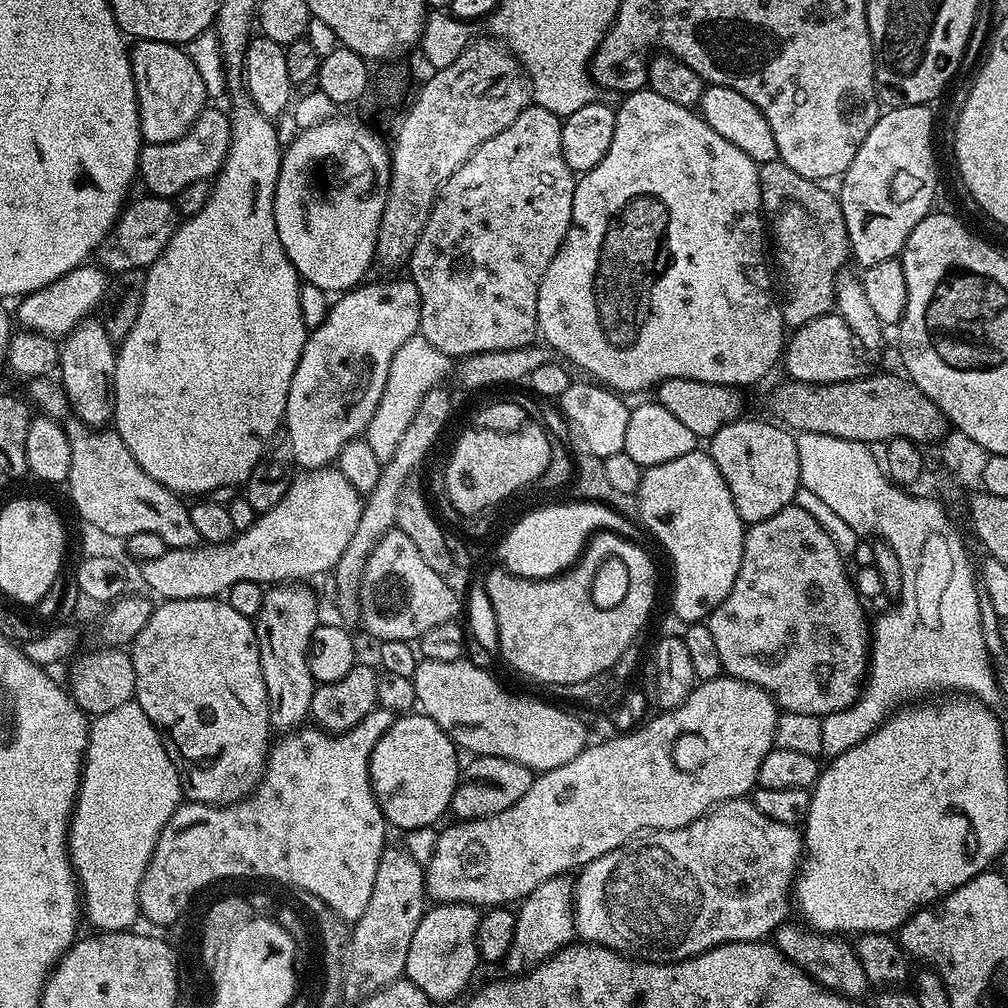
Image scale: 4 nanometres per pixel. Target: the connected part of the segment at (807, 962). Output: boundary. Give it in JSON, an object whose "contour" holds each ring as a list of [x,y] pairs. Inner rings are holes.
{"contour":[[[785,922],[776,929],[774,943],[784,957],[794,962],[794,966],[798,966],[811,980],[818,982],[826,990],[837,992],[840,996],[860,998],[864,991],[869,991],[866,970],[862,970],[862,962],[855,947],[844,941],[847,939],[836,934],[814,932],[800,922],[792,923]]]}

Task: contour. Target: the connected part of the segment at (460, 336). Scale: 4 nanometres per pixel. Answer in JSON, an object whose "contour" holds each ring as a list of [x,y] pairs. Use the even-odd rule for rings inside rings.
{"contour":[[[529,106],[502,130],[502,134],[494,134],[490,142],[482,142],[474,154],[458,169],[453,176],[444,183],[440,195],[436,198],[436,204],[432,208],[430,218],[418,238],[418,242],[412,251],[412,257],[408,259],[406,268],[410,273],[410,279],[416,284],[420,295],[420,330],[419,335],[430,342],[430,346],[438,346],[442,354],[449,358],[463,358],[476,355],[484,351],[514,350],[518,347],[526,347],[537,339],[538,329],[538,286],[562,242],[572,225],[572,211],[574,210],[574,190],[577,177],[570,166],[566,166],[566,158],[562,158],[562,130],[560,129],[561,117],[555,116],[550,110],[539,106]]]}

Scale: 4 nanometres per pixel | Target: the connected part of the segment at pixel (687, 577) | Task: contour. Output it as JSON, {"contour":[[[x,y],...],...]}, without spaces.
{"contour":[[[697,450],[682,454],[682,458],[674,458],[670,462],[643,469],[634,503],[640,507],[641,522],[652,531],[653,538],[668,551],[668,556],[672,559],[672,572],[676,575],[676,585],[672,588],[673,614],[684,620],[685,625],[707,621],[710,613],[722,602],[722,598],[730,594],[734,578],[738,578],[746,531],[746,525],[734,506],[734,498],[730,498],[730,490],[722,474],[718,474],[718,466],[714,466],[707,451]]]}

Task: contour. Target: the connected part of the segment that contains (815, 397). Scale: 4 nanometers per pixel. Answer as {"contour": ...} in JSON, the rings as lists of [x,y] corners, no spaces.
{"contour":[[[864,374],[832,384],[786,380],[773,392],[772,408],[776,418],[791,431],[830,434],[846,438],[853,444],[884,444],[894,437],[904,437],[919,444],[941,441],[948,430],[944,415],[930,398],[914,387],[911,380],[900,376]]]}

